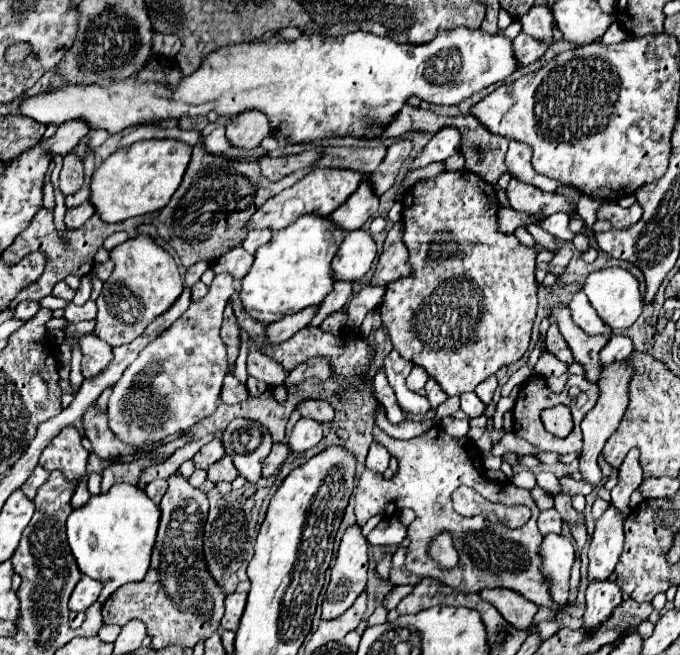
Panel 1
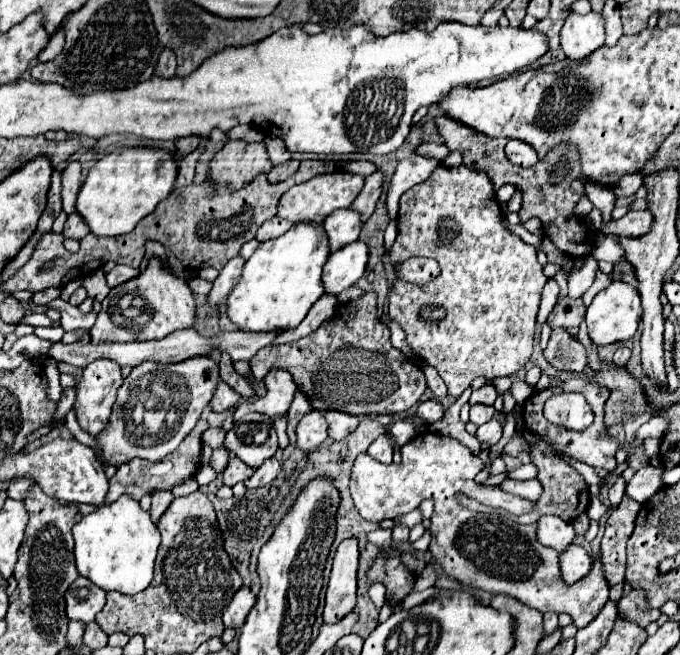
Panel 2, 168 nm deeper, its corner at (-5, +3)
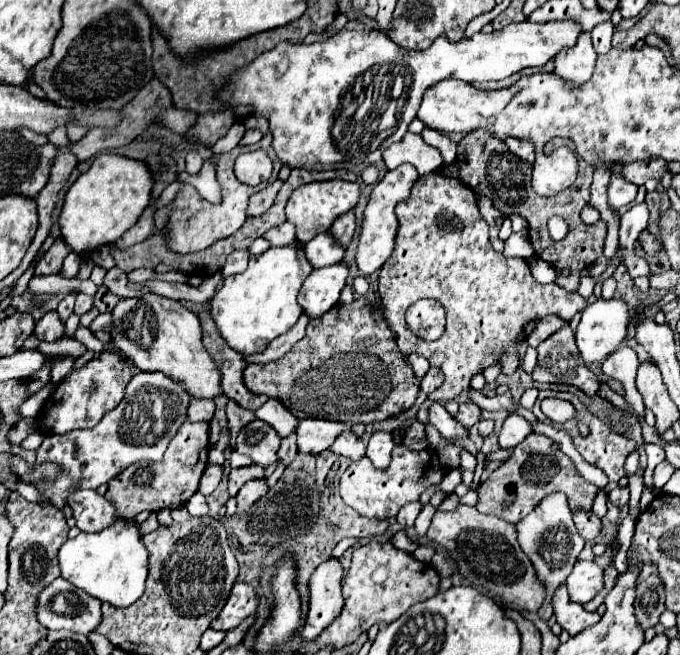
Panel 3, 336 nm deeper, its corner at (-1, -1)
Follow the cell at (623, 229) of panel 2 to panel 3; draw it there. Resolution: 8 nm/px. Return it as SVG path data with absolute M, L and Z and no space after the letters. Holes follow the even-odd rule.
M647 230L639 236L639 242L643 246L643 250L649 254L649 256L655 256L661 252L661 242L657 242L657 238L653 234L649 234Z

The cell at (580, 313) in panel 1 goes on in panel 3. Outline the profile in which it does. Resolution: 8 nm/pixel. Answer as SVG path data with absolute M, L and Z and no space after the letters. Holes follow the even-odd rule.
M557 316L541 318L539 324L537 324L537 328L525 338L525 342L535 348L535 346L539 346L539 342L543 342L545 338L549 338L553 332L557 332L557 330L563 328L563 326L565 326L565 322L563 322L561 318L557 318Z

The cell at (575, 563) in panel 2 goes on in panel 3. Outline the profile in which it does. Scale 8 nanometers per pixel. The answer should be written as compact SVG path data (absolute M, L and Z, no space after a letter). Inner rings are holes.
M579 560L567 578L567 590L573 602L585 604L603 590L603 570L591 560Z

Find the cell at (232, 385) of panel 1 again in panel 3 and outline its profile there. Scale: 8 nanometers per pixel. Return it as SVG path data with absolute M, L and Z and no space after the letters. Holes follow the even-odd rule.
M191 400L189 410L187 410L187 420L189 422L201 422L201 420L211 420L215 412L215 402L213 400Z

